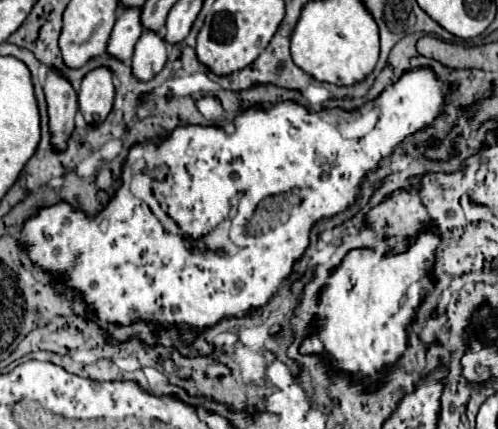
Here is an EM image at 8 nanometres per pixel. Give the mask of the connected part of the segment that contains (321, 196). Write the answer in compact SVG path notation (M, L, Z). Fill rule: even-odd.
M419 67L403 73L399 81L391 83L377 97L381 105L381 119L375 101L367 101L365 105L351 111L345 111L343 107L321 109L319 115L295 101L281 101L269 107L255 103L241 111L233 119L233 133L225 133L225 129L217 125L175 127L165 137L135 143L127 157L143 157L147 163L167 163L165 177L161 181L155 179L151 187L155 199L159 199L161 209L175 221L179 229L177 233L167 231L151 213L147 203L141 199L125 197L119 201L119 213L113 213L105 233L93 227L93 233L79 235L79 211L73 209L67 201L59 201L55 205L41 207L35 217L29 217L27 225L23 225L19 231L17 241L23 245L23 249L27 249L31 263L39 265L39 269L45 273L51 273L55 281L63 281L63 285L67 285L67 289L71 289L75 297L87 305L85 313L93 315L99 323L131 325L137 321L147 321L155 325L155 337L159 337L169 327L177 327L181 341L185 345L193 345L201 333L221 323L223 319L249 317L253 309L267 305L279 293L281 283L293 275L293 265L307 251L313 225L319 219L331 219L357 203L361 199L361 183L365 175L377 171L381 161L393 155L393 151L407 137L427 129L437 117L441 117L451 91L453 85L441 81L431 67ZM275 195L283 195L283 199L289 201L285 203L287 211L281 209L281 223L263 223L257 235L247 233L247 223L253 219L259 203ZM221 221L229 221L231 227L231 253L223 249L213 253L203 241ZM185 237L191 237L199 243L197 253L187 249Z

